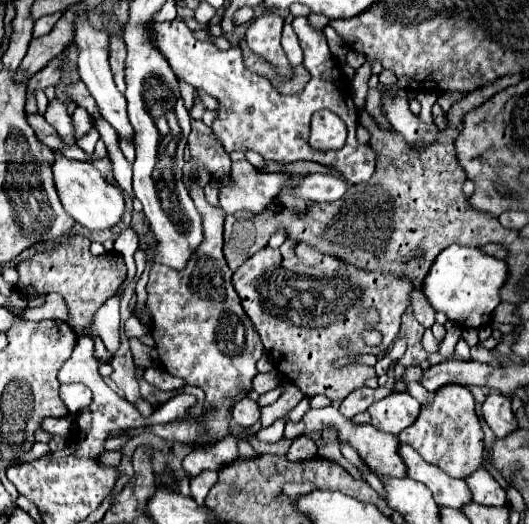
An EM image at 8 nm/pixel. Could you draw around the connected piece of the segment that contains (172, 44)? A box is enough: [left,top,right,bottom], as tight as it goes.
[148,18,374,184]

